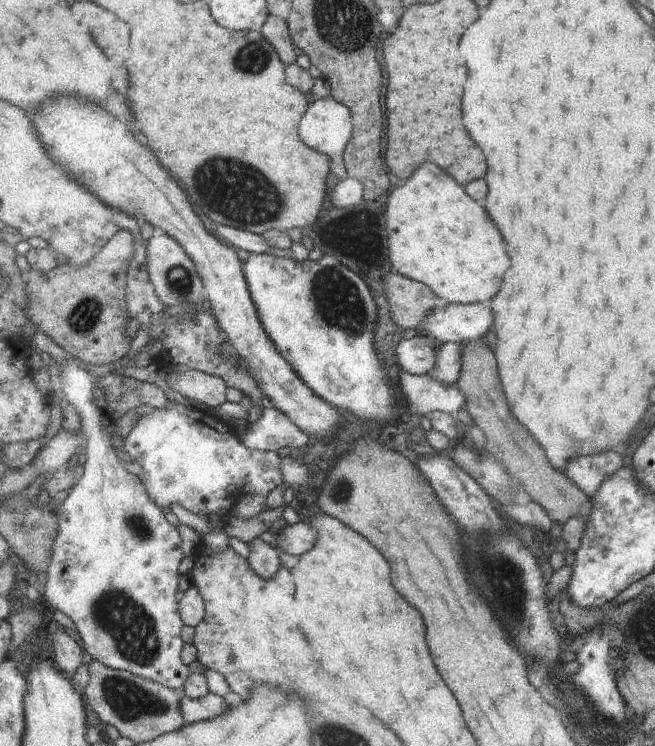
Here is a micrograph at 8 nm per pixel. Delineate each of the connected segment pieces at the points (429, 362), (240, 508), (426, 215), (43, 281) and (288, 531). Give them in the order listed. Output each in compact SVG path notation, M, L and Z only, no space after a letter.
M417 334L410 339L401 339L397 344L398 368L405 369L414 375L427 375L437 364L437 346L439 341L425 335Z
M169 400L165 408L153 407L147 414L139 416L136 425L127 435L125 451L132 461L141 466L145 475L143 486L156 505L161 508L171 508L173 504L179 504L203 519L213 514L222 514L223 520L255 518L267 508L269 504L267 498L273 492L273 488L283 484L282 458L279 454L275 451L253 452L237 438L235 428L223 422L215 414L173 400Z
M427 162L407 184L387 198L391 260L397 273L426 284L450 304L473 304L495 298L511 266L507 242L487 210L475 202L445 170Z
M123 230L91 263L81 268L60 264L49 272L30 269L27 279L31 292L31 322L83 363L101 366L125 358L133 339L127 334L132 323L127 310L127 279L129 262L135 256L135 250L133 233Z
M305 521L293 525L286 523L281 529L275 526L271 530L273 531L273 536L279 549L293 556L303 556L304 554L307 554L315 544L317 544L317 532L311 528L310 523Z

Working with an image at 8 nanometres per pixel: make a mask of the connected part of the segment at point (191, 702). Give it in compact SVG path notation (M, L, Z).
M209 693L200 699L193 699L183 694L181 704L183 718L185 718L188 725L203 722L203 720L213 720L215 716L221 716L221 714L229 712L234 700L213 693Z

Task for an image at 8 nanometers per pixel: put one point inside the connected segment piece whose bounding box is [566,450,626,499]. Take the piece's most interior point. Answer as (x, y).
(588, 472)

